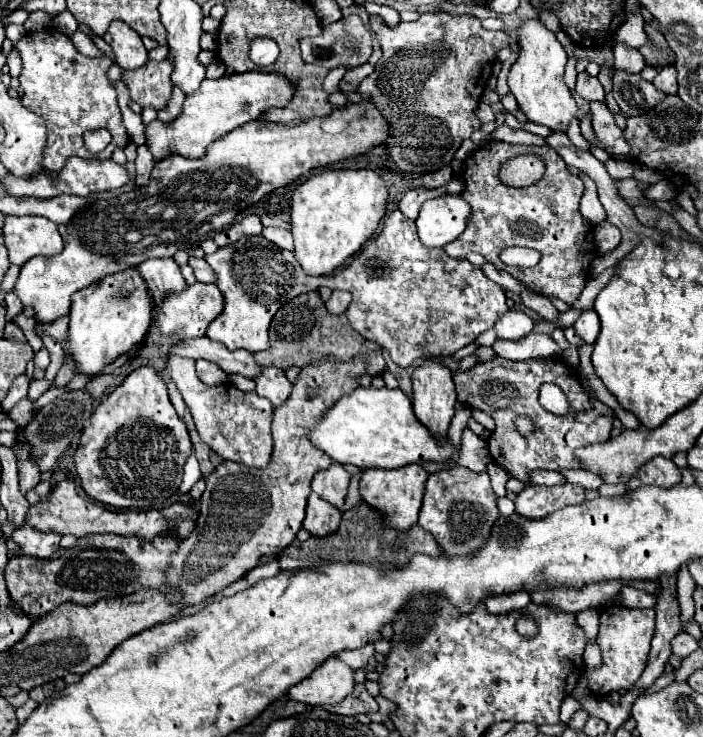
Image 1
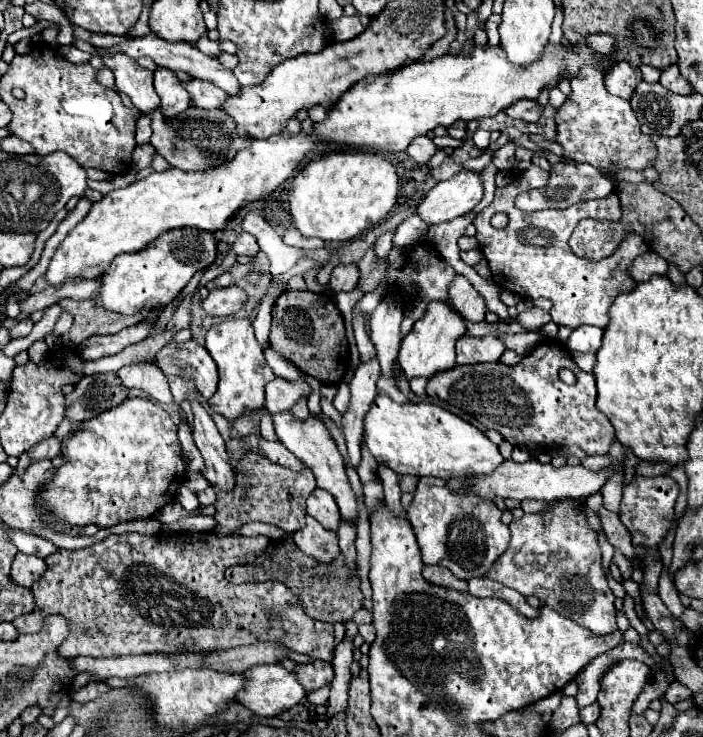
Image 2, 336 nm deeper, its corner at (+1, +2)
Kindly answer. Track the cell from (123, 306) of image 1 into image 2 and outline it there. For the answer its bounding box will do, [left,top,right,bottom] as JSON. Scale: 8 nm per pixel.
[93,228,217,314]

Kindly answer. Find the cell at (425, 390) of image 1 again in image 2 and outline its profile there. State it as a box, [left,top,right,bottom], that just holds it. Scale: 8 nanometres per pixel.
[399,302,465,380]

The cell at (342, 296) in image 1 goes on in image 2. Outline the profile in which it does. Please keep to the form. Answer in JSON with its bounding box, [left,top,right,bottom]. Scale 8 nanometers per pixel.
[329,264,359,292]

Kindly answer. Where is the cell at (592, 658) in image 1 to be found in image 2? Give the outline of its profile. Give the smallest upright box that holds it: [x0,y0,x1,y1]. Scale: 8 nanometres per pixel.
[485,500,617,634]

